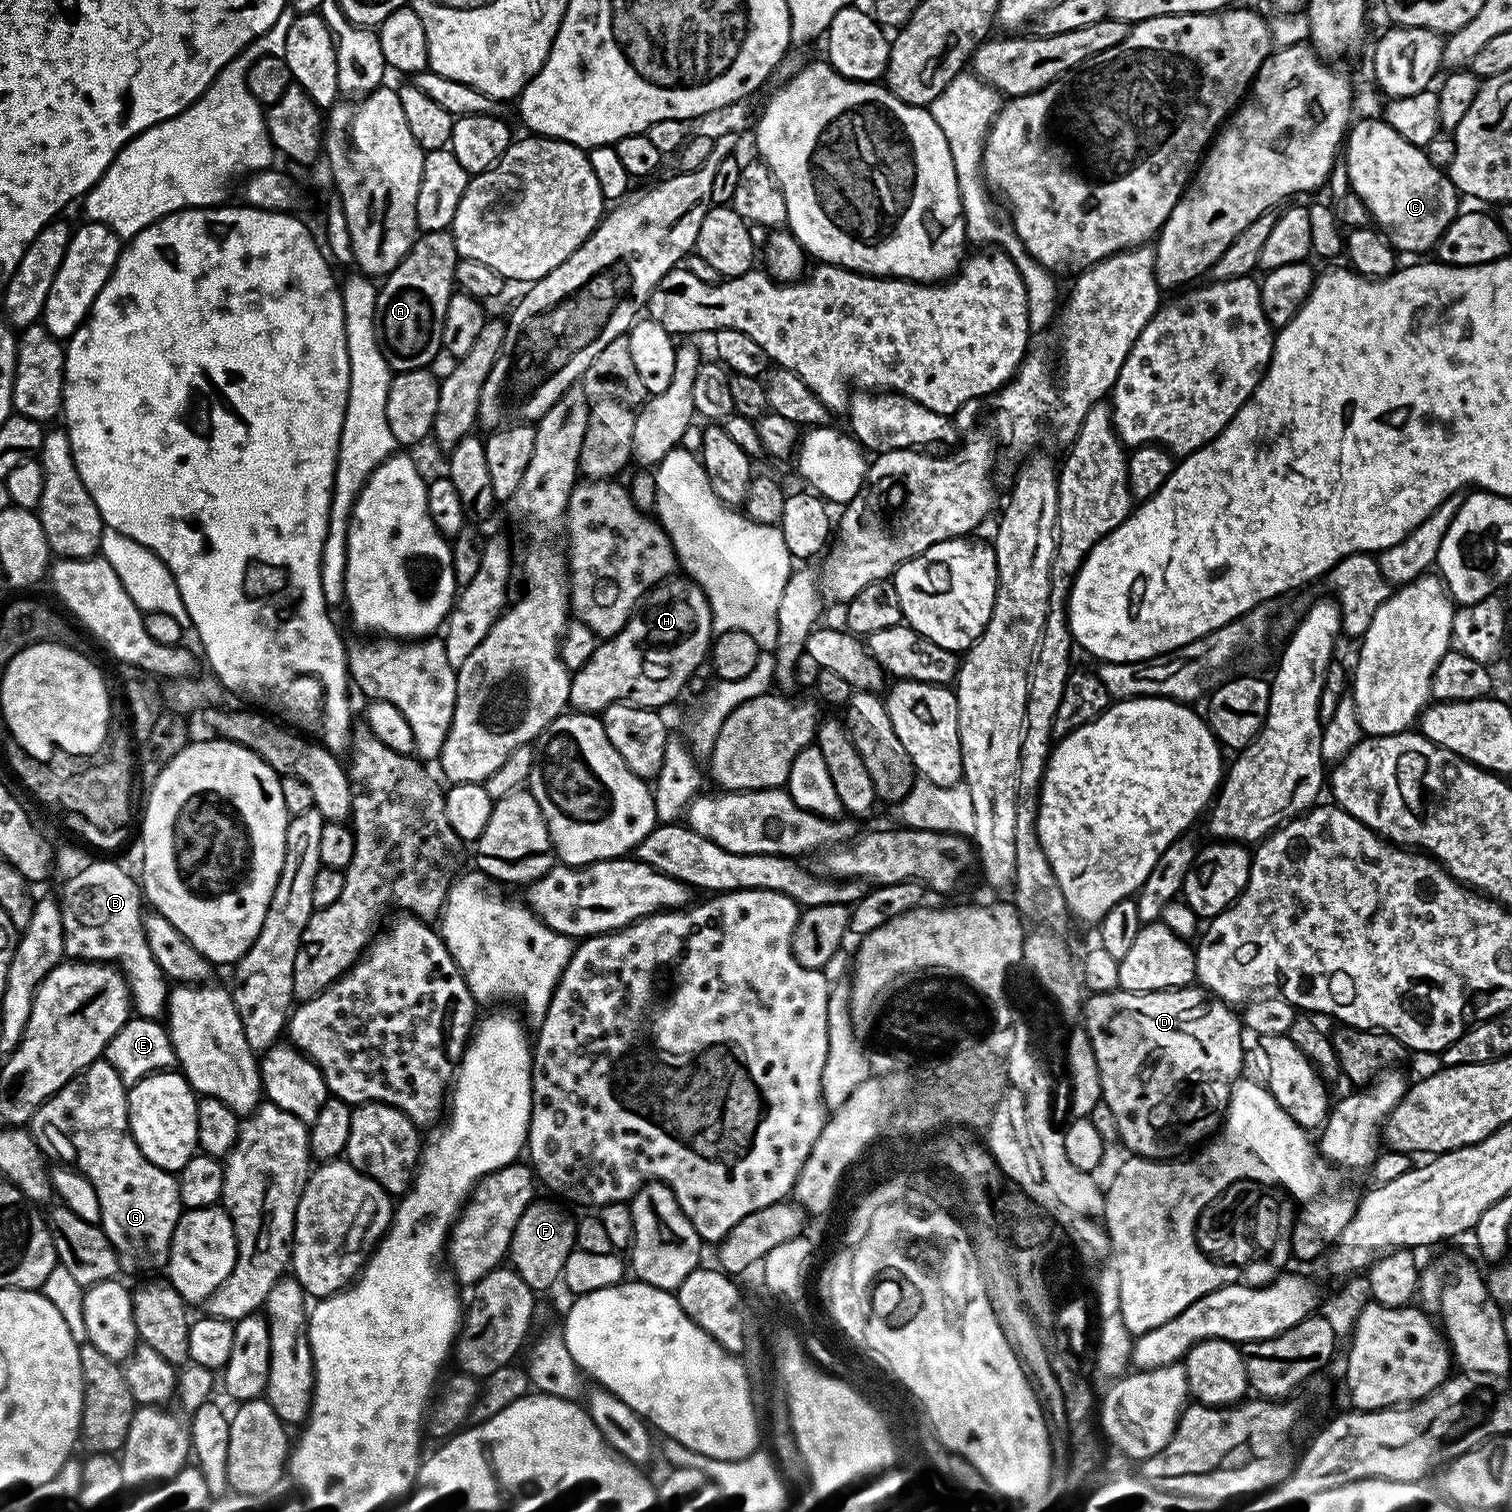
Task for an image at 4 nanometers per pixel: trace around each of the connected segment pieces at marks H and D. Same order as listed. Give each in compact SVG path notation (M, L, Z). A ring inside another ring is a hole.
M669 578L662 584L656 585L647 596L644 597L637 611L632 613L632 617L626 622L626 626L616 636L609 636L601 639L596 645L594 654L590 654L590 662L586 662L586 666L579 668L577 672L571 673L572 685L570 686L570 694L568 695L569 705L575 711L586 712L589 714L603 714L611 704L633 704L639 708L651 708L653 710L663 709L663 704L668 704L684 687L688 684L688 679L695 674L700 668L700 663L707 661L710 656L710 649L714 639L712 631L712 608L708 605L708 596L705 594L695 582L687 578Z
M1200 986L1171 988L1161 992L1126 992L1123 990L1097 992L1089 995L1083 1001L1082 1017L1084 1016L1085 1028L1083 1028L1083 1031L1086 1033L1088 1041L1092 1044L1096 1065L1100 1071L1100 1095L1102 1100L1109 1104L1110 1110L1114 1112L1119 1132L1119 1143L1127 1147L1130 1153L1145 1158L1172 1158L1177 1155L1176 1136L1180 1140L1192 1140L1195 1138L1196 1131L1200 1128L1199 1122L1196 1121L1200 1116L1200 1108L1214 1107L1216 1096L1222 1095L1221 1097L1223 1097L1226 1092L1226 1086L1231 1085L1241 1075L1240 1067L1244 1064L1244 1040L1240 1037L1242 1020L1241 1017L1240 1020L1236 1017L1236 1012L1237 1009L1235 1007L1229 1006L1225 1001L1213 998Z

